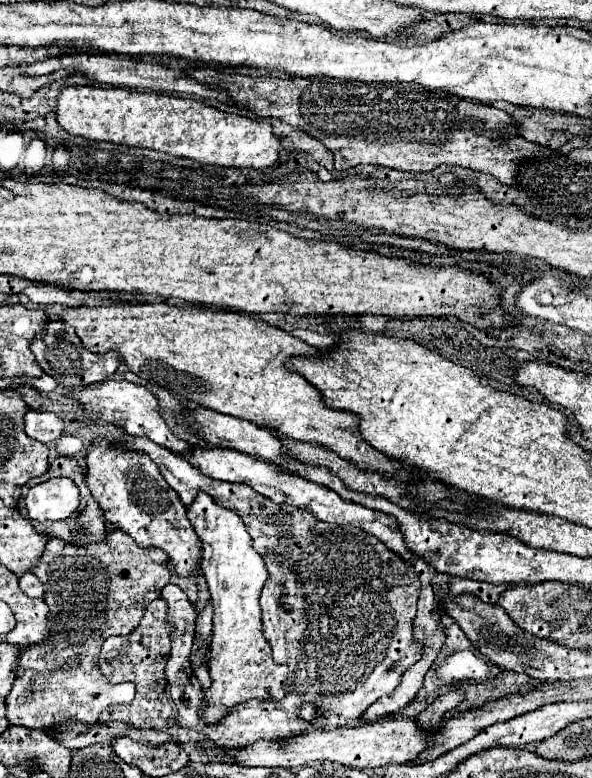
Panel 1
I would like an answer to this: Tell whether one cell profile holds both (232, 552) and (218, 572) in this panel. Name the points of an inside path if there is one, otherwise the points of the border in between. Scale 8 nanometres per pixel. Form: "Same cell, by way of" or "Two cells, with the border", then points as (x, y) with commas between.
Same cell, by way of (233, 566)

